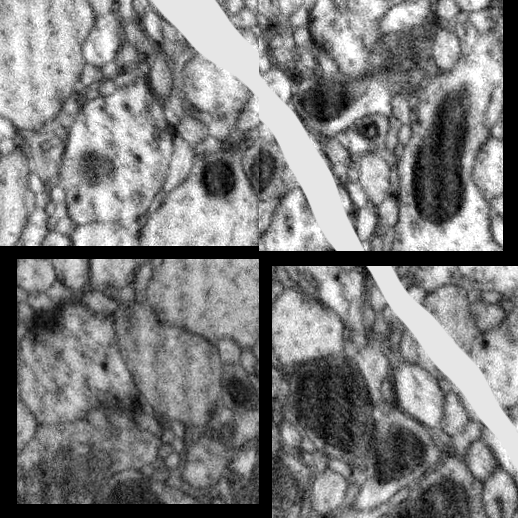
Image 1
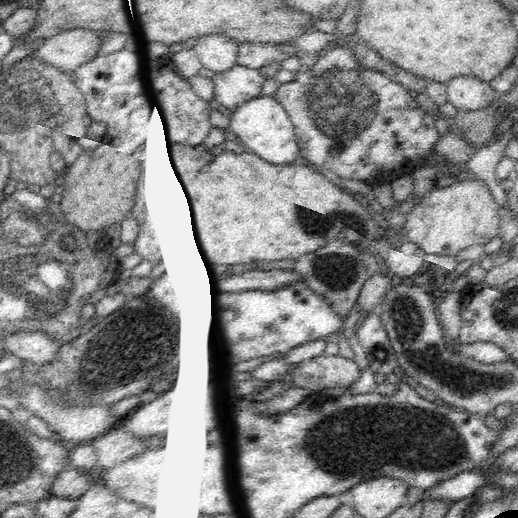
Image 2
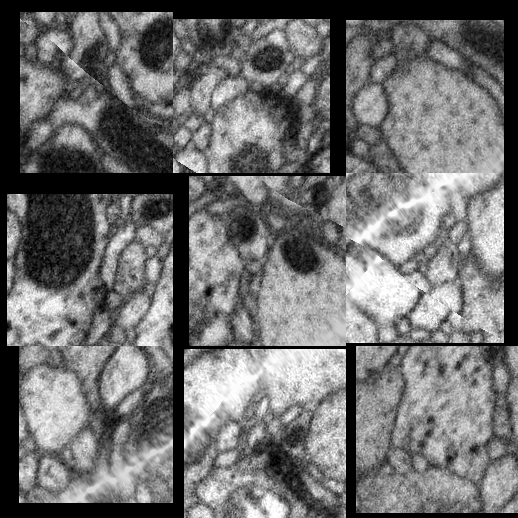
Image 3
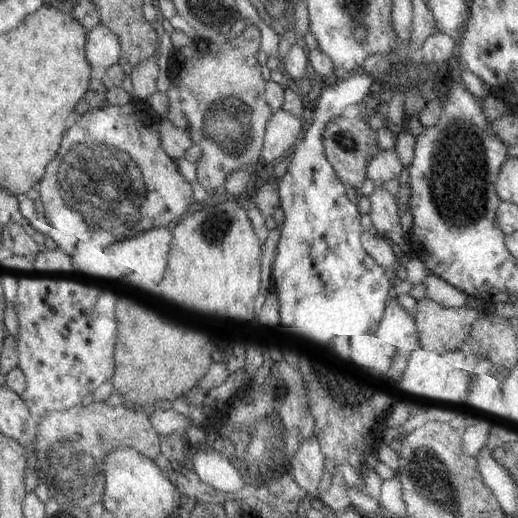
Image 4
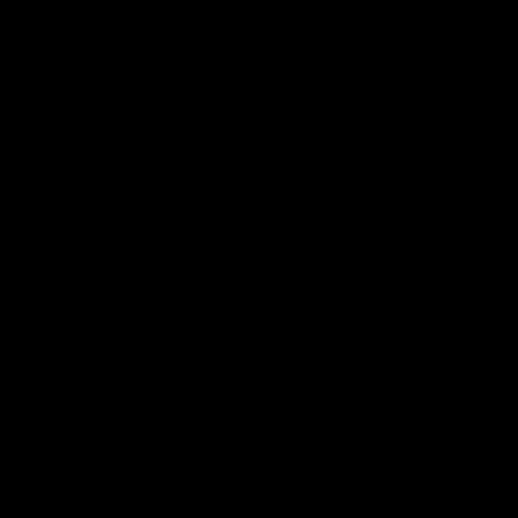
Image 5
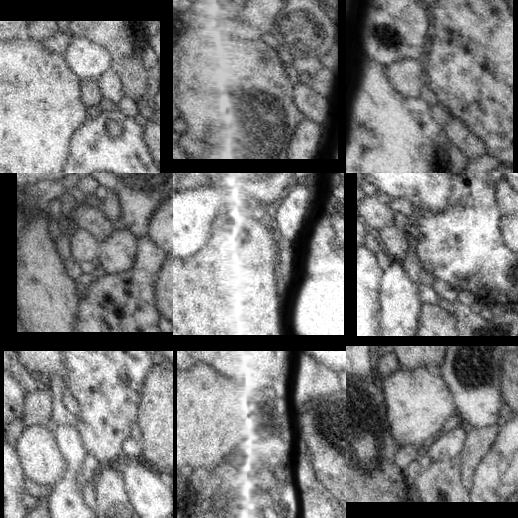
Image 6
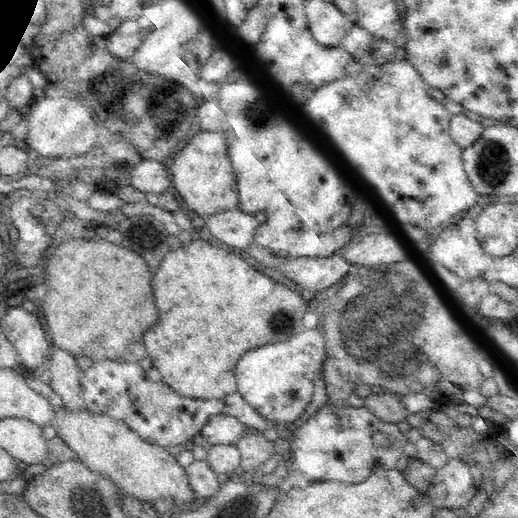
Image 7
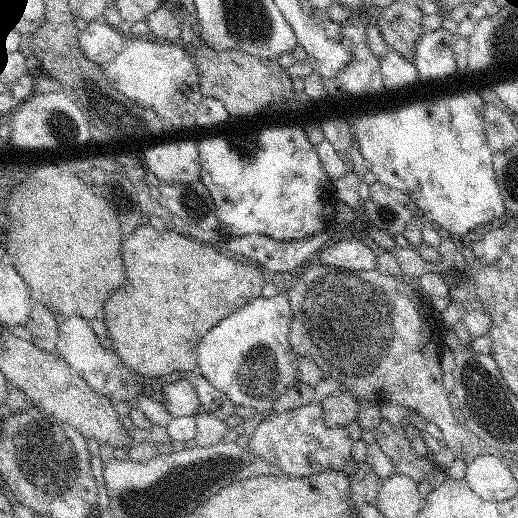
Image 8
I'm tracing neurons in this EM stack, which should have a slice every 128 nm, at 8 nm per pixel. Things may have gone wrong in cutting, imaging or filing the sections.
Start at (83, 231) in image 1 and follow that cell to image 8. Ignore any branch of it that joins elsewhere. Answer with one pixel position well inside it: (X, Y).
(245, 354)

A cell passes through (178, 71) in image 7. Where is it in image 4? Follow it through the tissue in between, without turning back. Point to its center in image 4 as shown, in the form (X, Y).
(433, 385)

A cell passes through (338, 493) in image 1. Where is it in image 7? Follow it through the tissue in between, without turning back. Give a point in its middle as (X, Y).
(57, 129)

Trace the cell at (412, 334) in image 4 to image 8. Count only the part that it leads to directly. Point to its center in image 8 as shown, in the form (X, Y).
(419, 125)

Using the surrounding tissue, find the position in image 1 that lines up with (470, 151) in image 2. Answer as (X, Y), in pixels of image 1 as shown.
(152, 61)

